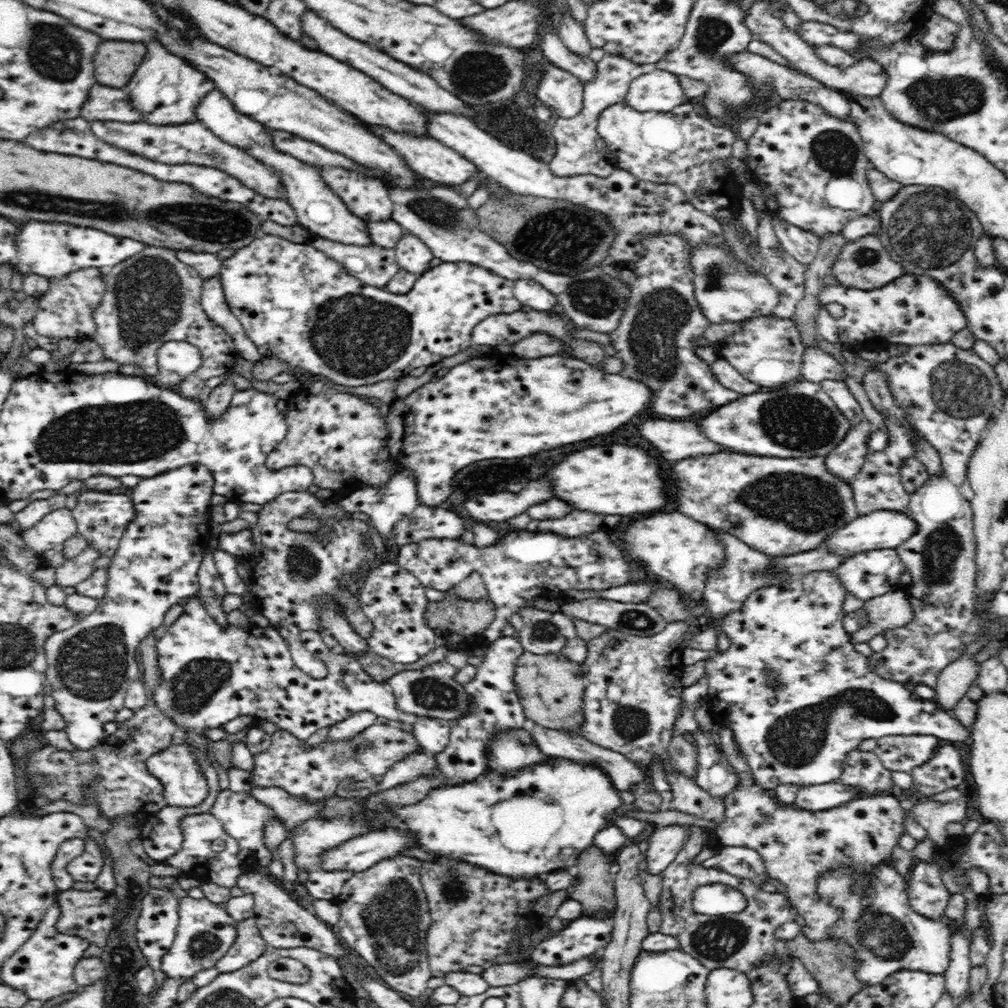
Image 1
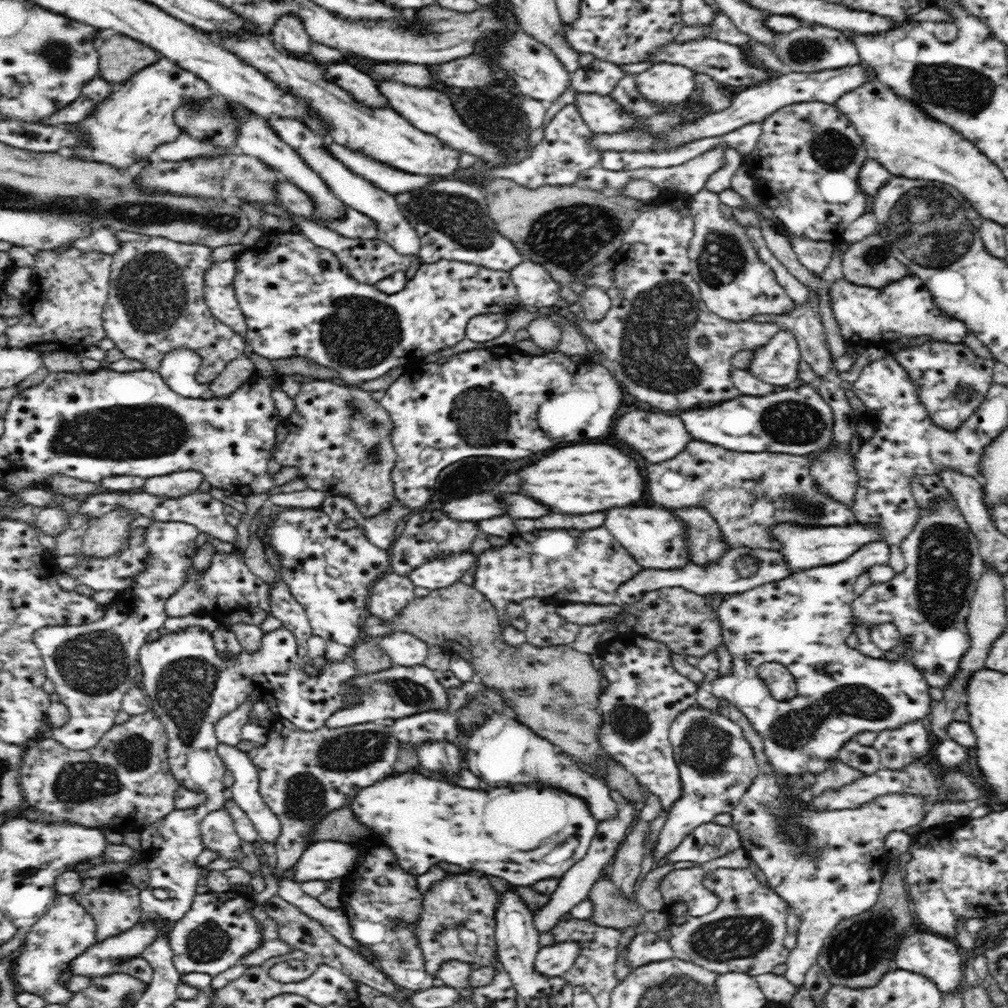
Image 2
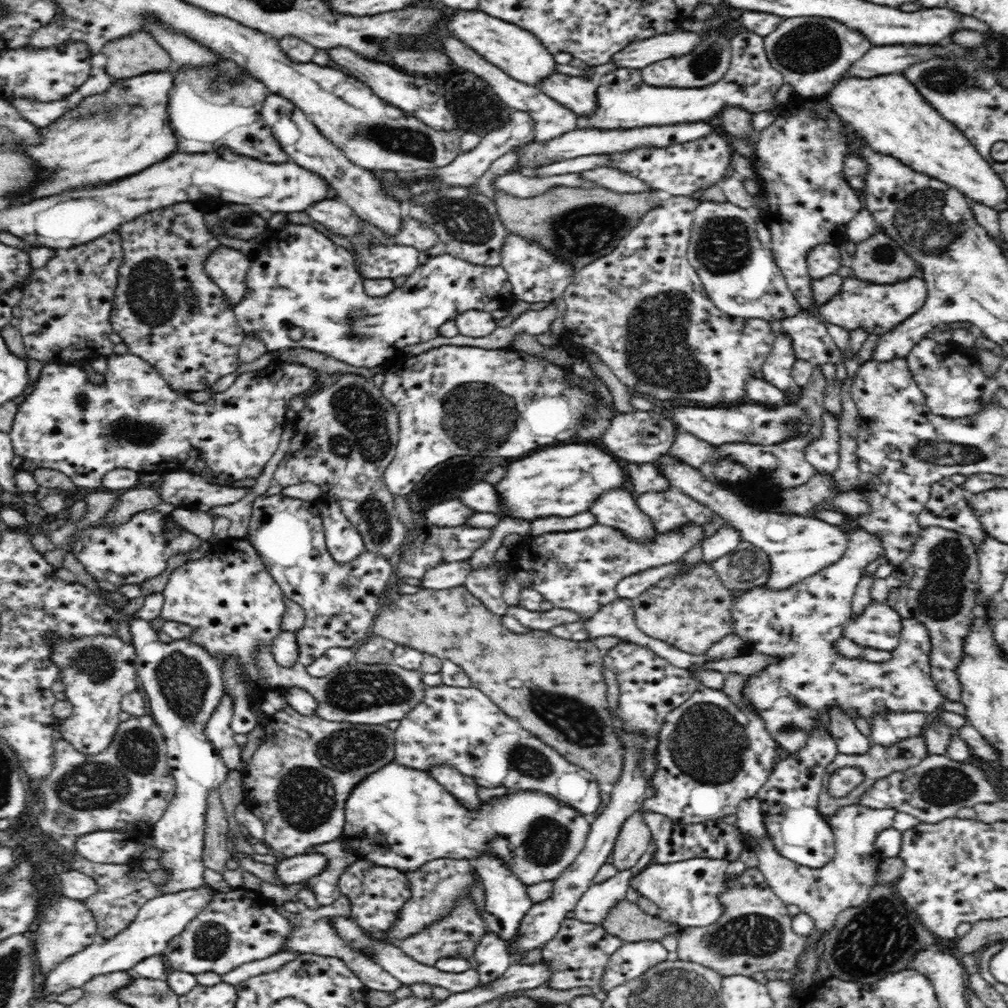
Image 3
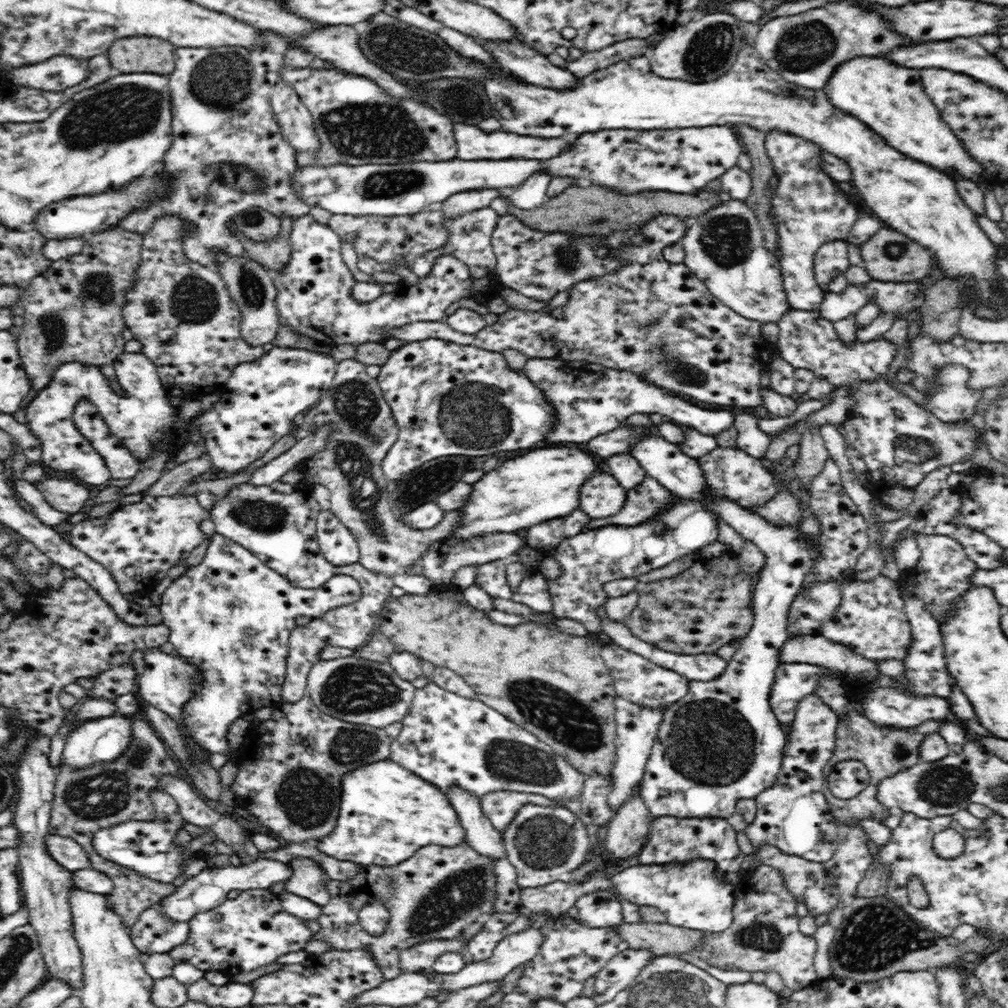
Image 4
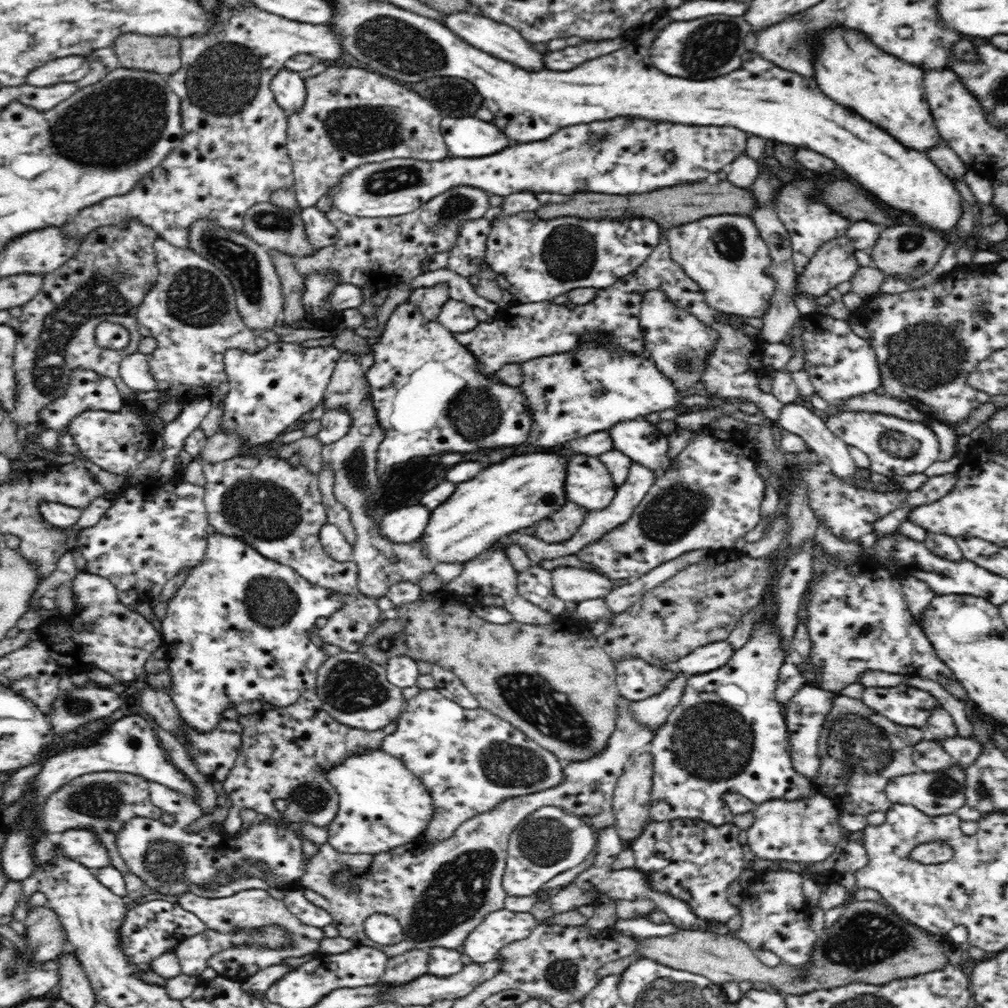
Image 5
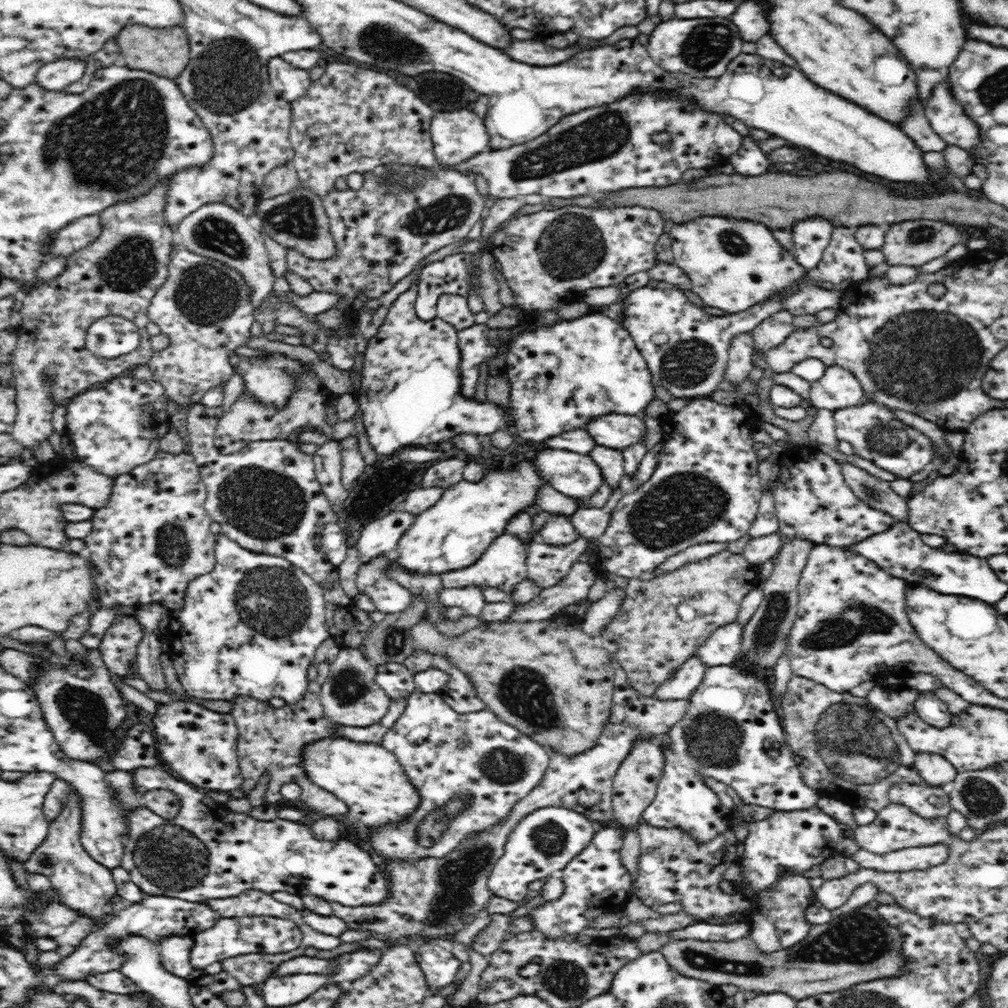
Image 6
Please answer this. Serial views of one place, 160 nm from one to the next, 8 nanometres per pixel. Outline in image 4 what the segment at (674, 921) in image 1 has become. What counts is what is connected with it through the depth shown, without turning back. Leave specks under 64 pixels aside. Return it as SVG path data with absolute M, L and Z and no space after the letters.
M760 864L754 871L744 876L734 890L733 922L723 932L702 934L701 946L695 947L692 954L711 966L724 970L747 970L748 972L777 972L787 988L794 991L808 987L818 981L814 971L814 958L817 950L816 939L799 932L799 917L796 911L797 901L785 888L782 873Z

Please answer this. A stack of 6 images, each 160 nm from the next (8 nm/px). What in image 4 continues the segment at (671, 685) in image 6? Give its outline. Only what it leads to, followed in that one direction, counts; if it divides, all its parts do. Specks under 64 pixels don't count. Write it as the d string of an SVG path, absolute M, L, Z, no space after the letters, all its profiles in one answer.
M617 694L614 696L614 708L614 720L617 726L617 749L610 774L612 790L608 792L606 801L608 801L608 807L615 814L624 803L627 803L634 795L638 795L638 788L641 786L645 766L662 722L663 710L644 708Z

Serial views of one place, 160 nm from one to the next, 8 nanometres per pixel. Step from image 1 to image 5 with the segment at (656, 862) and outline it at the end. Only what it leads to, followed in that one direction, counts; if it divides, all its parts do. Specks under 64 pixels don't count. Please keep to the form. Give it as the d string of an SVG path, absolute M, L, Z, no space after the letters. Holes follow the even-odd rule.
M643 418L618 423L609 431L614 449L661 476L678 470L676 456L670 456L670 442L662 432ZM769 584L766 591L766 597L762 605L758 610L758 614L751 624L752 629L750 631L747 642L738 650L735 650L728 661L728 664L707 672L706 674L697 674L688 677L684 691L682 692L682 698L680 702L672 709L667 721L656 730L652 740L650 740L647 749L645 749L652 758L652 788L650 790L650 810L649 815L652 821L664 822L664 820L695 818L702 819L706 822L713 824L714 826L722 826L724 824L732 823L732 819L735 814L730 810L730 807L725 803L726 793L736 793L745 796L750 799L752 803L760 804L764 800L772 800L774 798L785 798L786 800L798 800L802 796L808 796L812 794L814 785L804 777L798 775L792 768L792 759L789 753L789 730L787 722L785 721L785 713L783 706L778 703L775 697L775 690L777 688L777 682L779 678L779 668L784 664L788 651L786 651L785 644L781 642L781 636L779 636L779 629L777 623L777 604L779 599L777 598L777 584Z

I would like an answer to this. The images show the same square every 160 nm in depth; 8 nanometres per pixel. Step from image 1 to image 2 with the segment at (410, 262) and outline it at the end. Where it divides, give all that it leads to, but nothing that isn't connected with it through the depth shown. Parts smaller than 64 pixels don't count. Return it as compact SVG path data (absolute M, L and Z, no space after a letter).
M270 119L269 125L276 131L276 134L294 150L322 177L329 189L342 200L344 205L370 216L378 225L378 239L388 243L399 255L408 257L418 257L421 247L421 240L416 229L402 217L396 205L394 195L386 192L366 179L355 175L342 162L328 155L324 149L324 144L328 138L320 137L310 131L304 123L296 119Z

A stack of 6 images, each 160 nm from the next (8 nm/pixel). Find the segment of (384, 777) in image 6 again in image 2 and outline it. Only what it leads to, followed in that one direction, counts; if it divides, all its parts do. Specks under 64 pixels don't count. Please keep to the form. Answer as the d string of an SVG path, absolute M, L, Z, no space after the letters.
M407 772L361 788L354 796L351 807L357 819L370 828L370 843L388 847L396 855L400 866L410 874L420 876L438 862L449 862L458 864L466 871L498 876L515 886L533 886L548 878L560 879L588 852L597 834L599 820L594 818L586 800L561 788L539 782L511 786L474 790Z

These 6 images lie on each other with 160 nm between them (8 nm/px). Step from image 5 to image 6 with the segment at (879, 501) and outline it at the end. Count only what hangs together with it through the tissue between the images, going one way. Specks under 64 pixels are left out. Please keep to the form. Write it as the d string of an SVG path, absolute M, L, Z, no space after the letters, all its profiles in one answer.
M792 447L784 456L792 460L788 471L779 476L773 488L775 508L779 524L779 534L784 539L804 538L813 544L826 544L849 549L854 544L866 540L870 536L884 532L896 522L893 516L881 509L872 508L866 501L860 500L850 487L846 485L837 460L815 447Z

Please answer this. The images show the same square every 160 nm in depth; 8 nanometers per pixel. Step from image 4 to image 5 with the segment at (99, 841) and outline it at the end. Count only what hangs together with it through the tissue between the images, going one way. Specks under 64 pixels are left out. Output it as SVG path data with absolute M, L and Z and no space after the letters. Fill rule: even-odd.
M149 781L148 796L156 807L173 814L176 822L166 826L153 818L136 817L125 823L114 838L118 855L136 876L144 880L146 886L156 889L160 894L180 897L190 892L193 885L198 887L212 883L220 872L245 870L249 876L263 878L270 886L302 889L299 879L304 874L307 862L302 853L303 840L294 828L255 821L239 838L234 838L223 829L212 831L206 828L199 833L190 833L186 831L188 824L203 815L196 801L190 801L175 790L152 781ZM252 860L266 862L272 870L272 877L266 876L256 864L252 864Z

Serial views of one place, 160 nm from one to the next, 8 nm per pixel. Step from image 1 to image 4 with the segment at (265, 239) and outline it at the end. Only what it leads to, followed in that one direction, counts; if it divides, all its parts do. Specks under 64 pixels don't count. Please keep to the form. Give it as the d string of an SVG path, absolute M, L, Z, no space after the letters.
M307 214L293 220L290 236L288 236L290 254L286 264L282 266L282 270L268 269L270 279L276 285L274 305L278 309L278 326L290 327L298 335L308 336L312 340L331 346L351 344L356 348L367 342L384 344L386 340L391 338L389 332L396 327L405 327L407 324L417 322L444 321L446 308L450 304L462 299L473 299L476 302L487 304L504 286L496 274L475 278L467 264L451 254L442 254L434 260L430 272L426 276L418 278L416 283L400 285L396 291L382 293L376 300L360 302L353 297L352 288L355 287L357 281L342 259L342 242L341 234L334 232L334 229L329 225L314 221Z

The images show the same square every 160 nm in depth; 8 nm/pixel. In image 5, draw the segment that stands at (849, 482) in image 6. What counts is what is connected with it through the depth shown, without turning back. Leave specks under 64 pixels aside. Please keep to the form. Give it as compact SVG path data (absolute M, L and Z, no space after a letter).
M784 405L778 420L787 432L800 436L820 460L832 469L836 477L853 478L856 464L848 453L848 445L837 438L828 428L824 419L803 405Z

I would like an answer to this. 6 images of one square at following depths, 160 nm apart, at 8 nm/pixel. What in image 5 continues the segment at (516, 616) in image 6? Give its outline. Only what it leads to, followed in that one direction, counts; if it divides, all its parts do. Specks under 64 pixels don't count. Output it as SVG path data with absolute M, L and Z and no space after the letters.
M558 566L550 572L555 595L565 603L605 598L614 590L612 579L572 566Z

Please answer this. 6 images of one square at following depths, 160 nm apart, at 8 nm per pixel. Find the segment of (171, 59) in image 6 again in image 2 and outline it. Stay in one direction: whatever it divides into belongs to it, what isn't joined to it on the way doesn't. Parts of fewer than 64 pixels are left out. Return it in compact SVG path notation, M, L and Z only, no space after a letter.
M112 36L100 46L100 76L108 82L124 82L134 72L159 60L160 54L128 36Z

